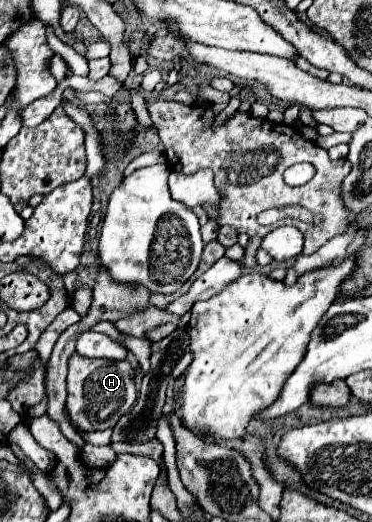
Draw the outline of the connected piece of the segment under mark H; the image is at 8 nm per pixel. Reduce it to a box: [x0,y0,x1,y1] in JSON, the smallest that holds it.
[67,353,137,431]

